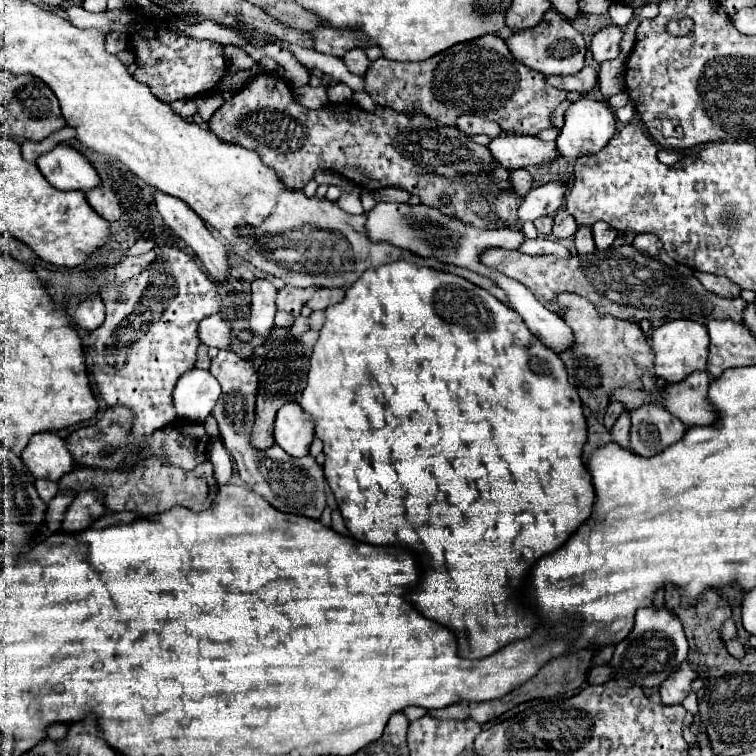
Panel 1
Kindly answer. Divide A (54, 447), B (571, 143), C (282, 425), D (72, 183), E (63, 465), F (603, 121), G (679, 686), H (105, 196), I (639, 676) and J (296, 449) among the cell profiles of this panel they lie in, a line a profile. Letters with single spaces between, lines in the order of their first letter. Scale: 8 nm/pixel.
A E
B F
C J
D
G
H
I

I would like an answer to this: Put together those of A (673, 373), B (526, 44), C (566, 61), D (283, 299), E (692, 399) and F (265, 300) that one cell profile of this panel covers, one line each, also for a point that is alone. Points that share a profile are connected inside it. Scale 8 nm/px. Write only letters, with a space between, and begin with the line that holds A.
A
B C
D
E
F

